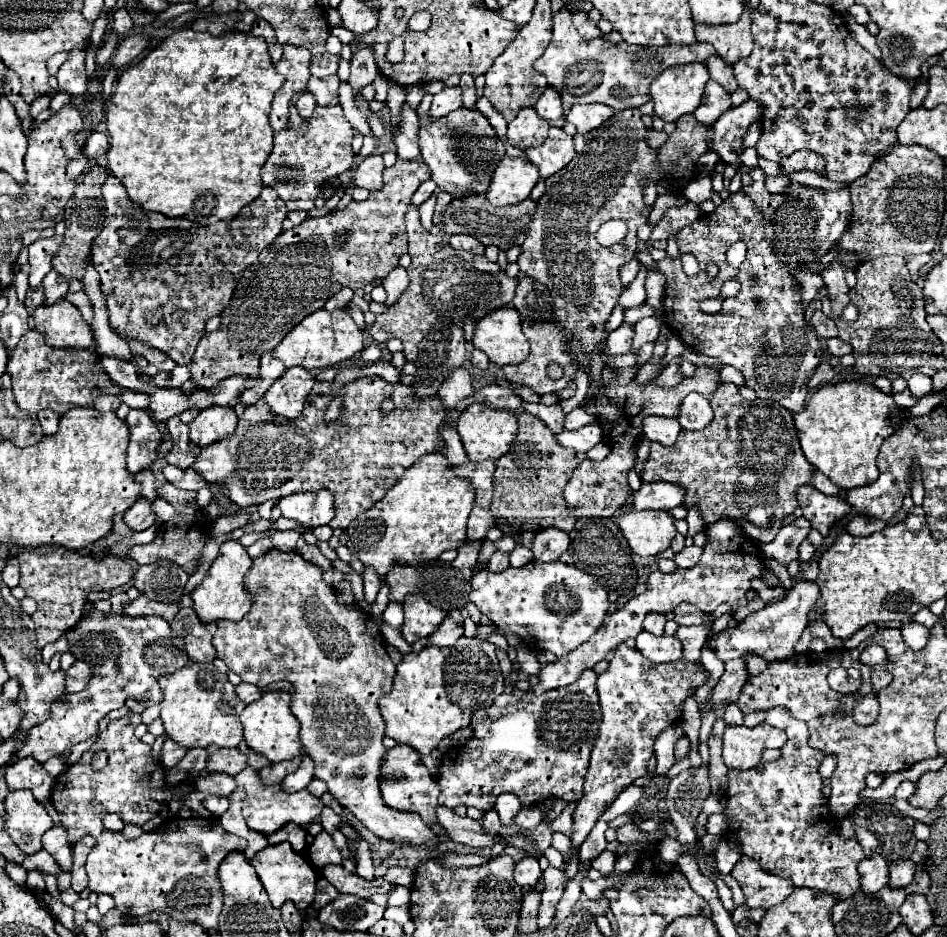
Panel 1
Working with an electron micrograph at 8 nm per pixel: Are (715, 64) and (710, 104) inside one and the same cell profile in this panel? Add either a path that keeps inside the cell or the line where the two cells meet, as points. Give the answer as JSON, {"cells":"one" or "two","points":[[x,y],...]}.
{"cells":"two","points":[[710,79],[713,79],[715,80],[715,82],[718,82],[731,95]]}

